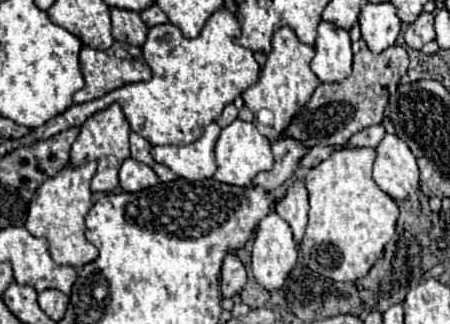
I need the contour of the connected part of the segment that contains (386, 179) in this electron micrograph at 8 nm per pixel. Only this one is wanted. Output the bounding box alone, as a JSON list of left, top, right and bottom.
[374,135,418,201]

